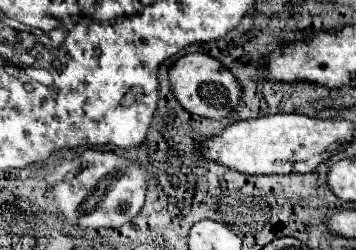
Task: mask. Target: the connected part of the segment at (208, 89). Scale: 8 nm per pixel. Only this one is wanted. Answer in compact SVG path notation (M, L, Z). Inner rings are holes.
M209 54L181 56L169 70L169 78L171 78L171 88L175 92L175 98L191 114L211 118L211 120L221 120L221 118L231 116L239 106L241 86L237 82L237 78L217 58L213 58Z

